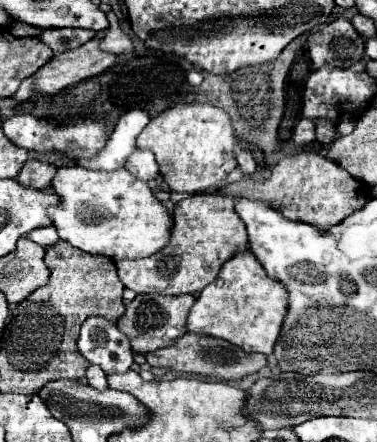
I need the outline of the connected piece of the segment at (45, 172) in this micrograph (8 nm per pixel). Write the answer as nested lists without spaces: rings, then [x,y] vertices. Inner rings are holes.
[[[30,159],[26,161],[26,165],[22,167],[22,171],[18,173],[16,181],[22,183],[24,187],[36,187],[36,189],[48,189],[52,183],[52,177],[56,173],[54,165]]]

